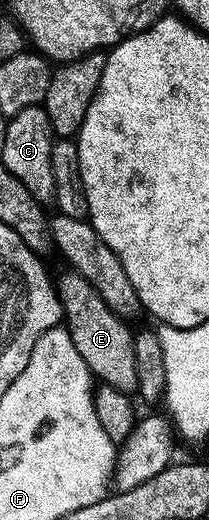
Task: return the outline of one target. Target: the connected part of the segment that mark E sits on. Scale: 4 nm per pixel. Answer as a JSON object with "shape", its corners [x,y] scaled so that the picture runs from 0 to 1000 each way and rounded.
{"shape":[[[311,519],[292,533],[268,533],[263,552],[292,575],[301,629],[340,642],[340,658],[359,658],[359,673],[416,696],[426,713],[488,738],[612,758],[651,756],[641,640],[598,625],[612,621],[526,596],[455,550],[373,523]]]}

